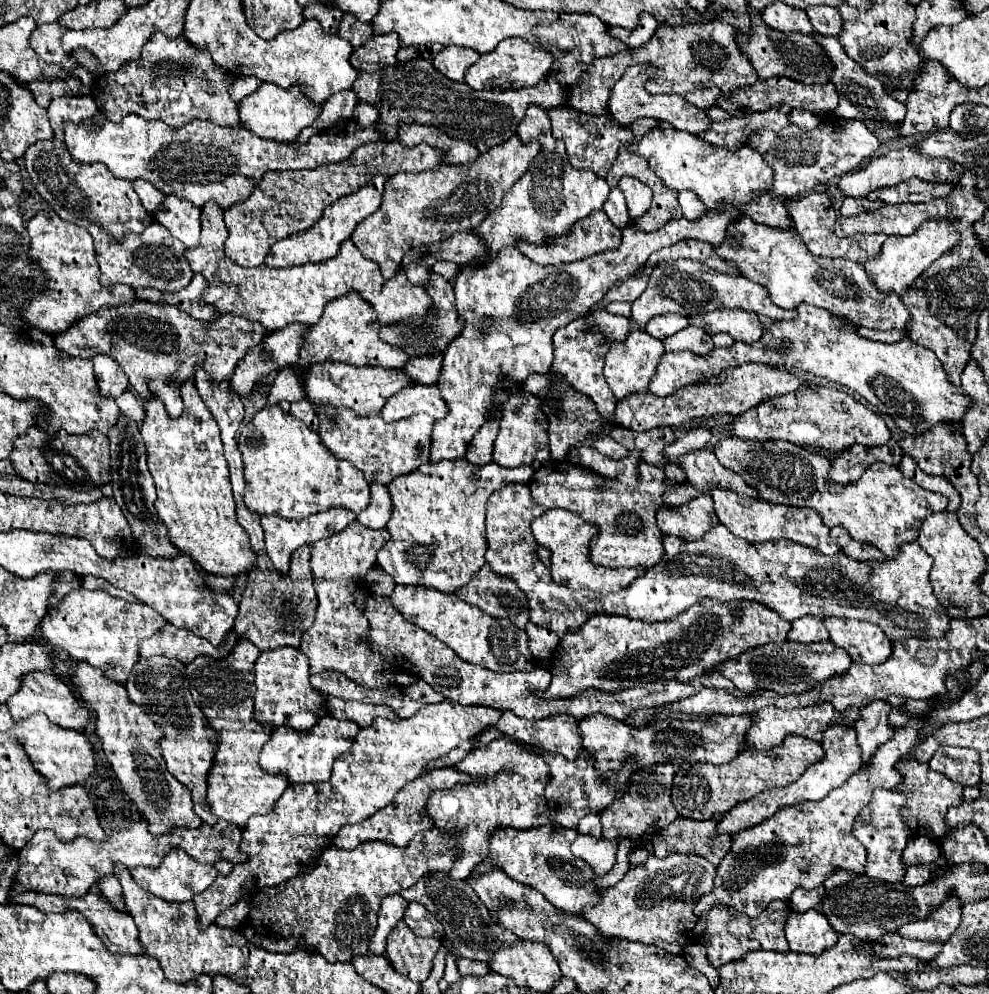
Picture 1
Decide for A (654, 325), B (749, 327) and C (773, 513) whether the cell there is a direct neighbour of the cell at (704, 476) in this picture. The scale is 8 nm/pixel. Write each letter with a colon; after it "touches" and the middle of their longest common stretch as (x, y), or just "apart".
A: apart
B: apart
C: touches (735, 492)

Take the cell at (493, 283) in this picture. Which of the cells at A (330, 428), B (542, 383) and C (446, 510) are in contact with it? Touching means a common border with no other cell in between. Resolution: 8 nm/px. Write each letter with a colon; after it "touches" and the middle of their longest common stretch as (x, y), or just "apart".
A: touches (430, 439)
B: touches (535, 373)
C: touches (445, 460)

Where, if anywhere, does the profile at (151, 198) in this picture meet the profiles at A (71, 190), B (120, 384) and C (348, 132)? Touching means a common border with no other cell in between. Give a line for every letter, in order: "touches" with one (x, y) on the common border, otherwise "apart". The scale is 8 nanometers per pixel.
A: touches (140, 200)
B: apart
C: touches (150, 183)

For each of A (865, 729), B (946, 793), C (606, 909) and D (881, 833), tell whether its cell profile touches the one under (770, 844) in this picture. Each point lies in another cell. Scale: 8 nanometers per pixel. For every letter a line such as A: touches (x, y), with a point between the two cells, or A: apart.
A: touches (876, 749)
B: touches (899, 772)
C: touches (704, 895)
D: touches (857, 816)

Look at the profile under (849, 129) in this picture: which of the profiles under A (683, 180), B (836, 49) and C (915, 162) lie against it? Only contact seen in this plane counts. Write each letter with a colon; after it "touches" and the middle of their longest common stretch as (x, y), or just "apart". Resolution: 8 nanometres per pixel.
A: touches (772, 168)
B: touches (862, 124)
C: touches (857, 168)

